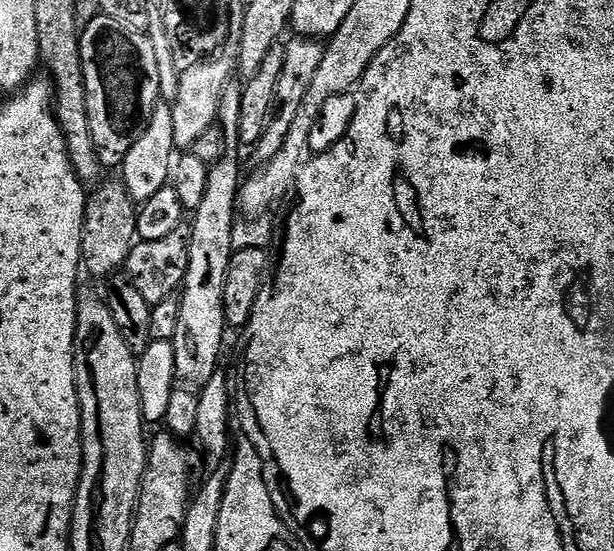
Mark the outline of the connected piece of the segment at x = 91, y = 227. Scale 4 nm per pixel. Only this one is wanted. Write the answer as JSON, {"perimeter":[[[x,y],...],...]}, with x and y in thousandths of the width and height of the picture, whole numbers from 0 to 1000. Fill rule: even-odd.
{"perimeter":[[[163,330],[147,348],[142,363],[142,392],[135,403],[132,430],[134,490],[155,506],[173,510],[192,499],[207,483],[207,468],[223,439],[223,370],[199,330]]]}

